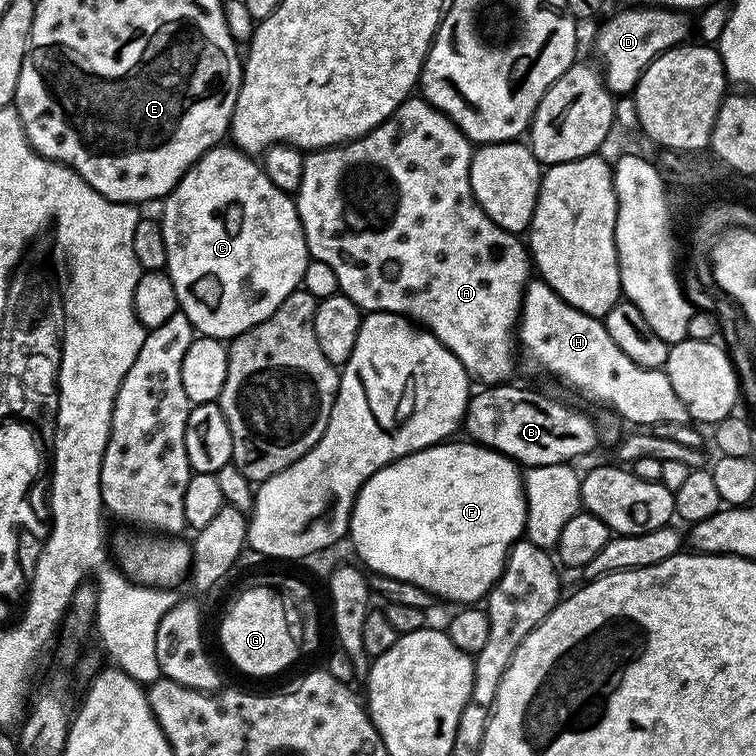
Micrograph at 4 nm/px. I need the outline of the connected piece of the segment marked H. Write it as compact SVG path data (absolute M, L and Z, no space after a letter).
M539 278L529 279L528 287L524 290L524 302L520 306L520 319L518 321L518 344L524 347L528 356L533 356L552 376L557 376L564 384L577 388L584 396L597 400L600 404L609 404L618 415L632 426L651 426L662 422L689 423L690 417L682 398L674 394L674 386L670 386L670 378L663 370L658 368L643 368L638 362L630 362L622 350L618 350L614 338L606 334L603 319L582 314L574 306L570 306L557 294L545 280Z

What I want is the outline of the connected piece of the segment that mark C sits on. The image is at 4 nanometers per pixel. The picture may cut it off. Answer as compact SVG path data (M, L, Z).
M235 146L224 147L211 148L186 170L178 186L164 197L164 213L159 213L158 219L162 238L166 238L166 271L174 282L179 311L190 318L199 335L228 342L270 318L291 292L301 287L310 257L295 199L278 190L249 153Z

